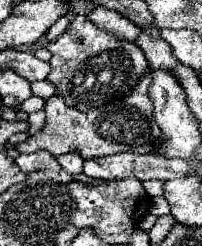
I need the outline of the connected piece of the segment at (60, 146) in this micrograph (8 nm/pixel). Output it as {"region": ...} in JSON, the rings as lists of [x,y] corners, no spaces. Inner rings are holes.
{"region":[[[146,73],[138,81],[138,87],[134,87],[134,91],[130,91],[128,97],[116,103],[106,103],[100,109],[90,109],[88,113],[76,111],[68,107],[60,95],[52,95],[44,105],[46,127],[40,133],[28,137],[24,143],[20,143],[18,151],[34,153],[44,149],[50,151],[54,157],[74,151],[84,159],[106,157],[120,151],[132,151],[138,155],[152,153],[154,147],[158,147],[158,125],[154,123],[152,103],[150,97],[146,95],[148,87],[150,87],[150,73]]]}

